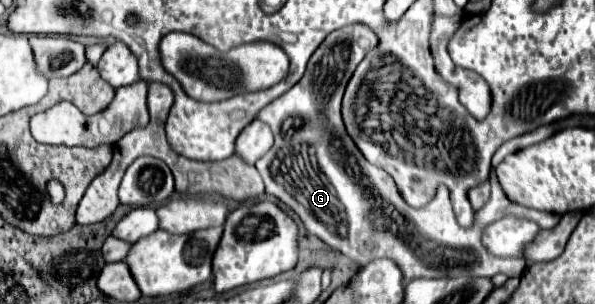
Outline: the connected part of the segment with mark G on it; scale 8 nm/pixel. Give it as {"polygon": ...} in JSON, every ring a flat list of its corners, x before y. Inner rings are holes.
{"polygon":[[363,25,333,31,311,55,303,79,257,113,257,119,269,123,275,135,273,149,255,163,265,181,265,191,289,205,301,217,309,233,317,235,331,249,341,251,357,267,354,276,375,257,395,260,406,280,455,275,493,277,497,273,505,273,509,277,521,275,525,263,487,255,479,243,481,229,503,215,529,217,531,221,539,223,541,229,553,229,561,219,559,215,513,203,501,189,495,171,491,171,489,201,477,211,475,227,461,229,453,221,449,191,445,187,439,189,437,197,425,209,409,207,399,195,393,177,381,167,371,165,347,135,341,117,341,99,355,67,363,61,367,51,375,47,375,43,375,33],[311,151,315,155,311,155],[375,207,379,213,377,223,381,223,381,227,377,227,371,219],[393,229,401,229,401,233,397,235]]}

